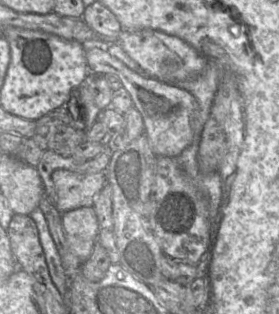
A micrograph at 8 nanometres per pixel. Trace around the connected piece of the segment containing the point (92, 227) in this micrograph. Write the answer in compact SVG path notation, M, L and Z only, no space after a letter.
M93 207L64 212L61 218L68 242L68 250L61 255L61 259L69 280L90 257L98 241L100 226Z

